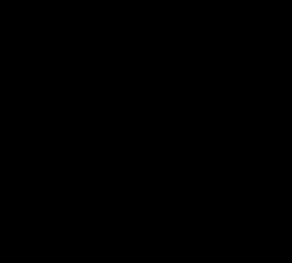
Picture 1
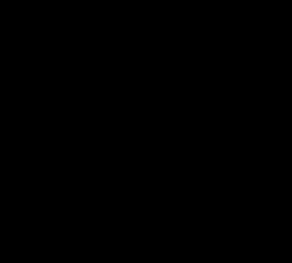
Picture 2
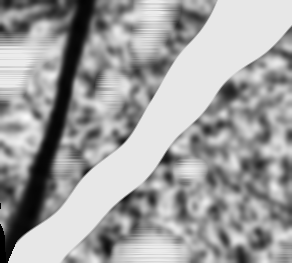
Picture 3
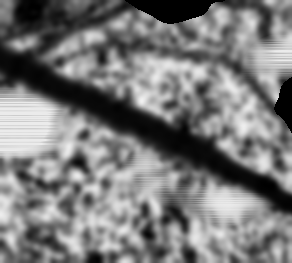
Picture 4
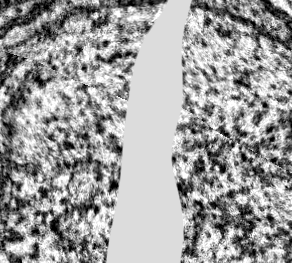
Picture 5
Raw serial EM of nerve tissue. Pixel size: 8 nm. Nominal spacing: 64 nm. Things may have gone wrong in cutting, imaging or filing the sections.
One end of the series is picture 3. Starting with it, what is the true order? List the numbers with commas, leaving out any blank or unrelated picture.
3, 5, 4

